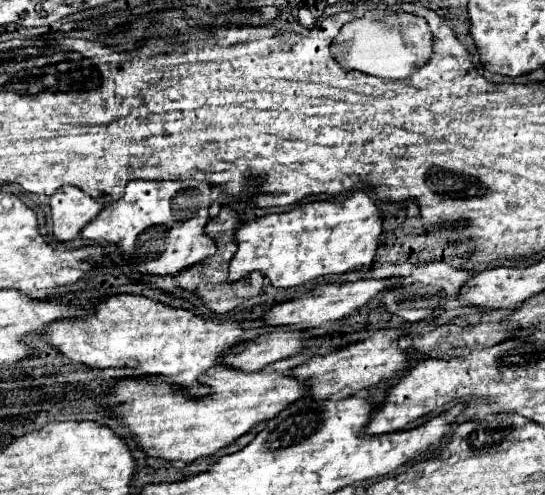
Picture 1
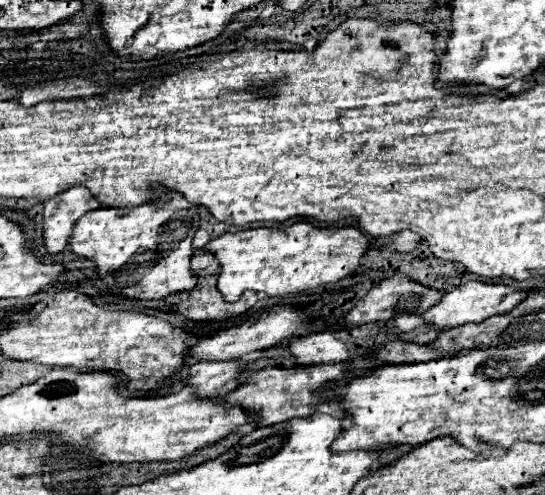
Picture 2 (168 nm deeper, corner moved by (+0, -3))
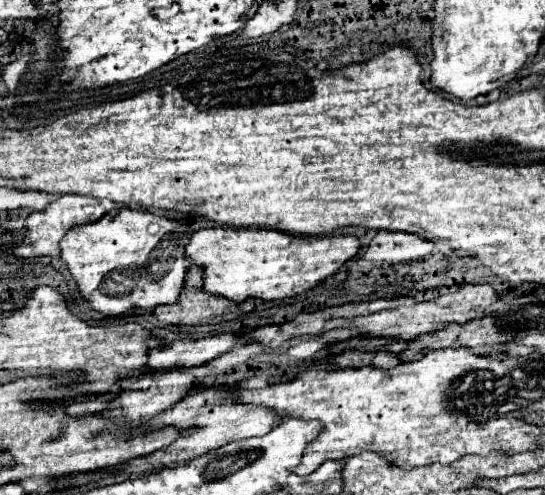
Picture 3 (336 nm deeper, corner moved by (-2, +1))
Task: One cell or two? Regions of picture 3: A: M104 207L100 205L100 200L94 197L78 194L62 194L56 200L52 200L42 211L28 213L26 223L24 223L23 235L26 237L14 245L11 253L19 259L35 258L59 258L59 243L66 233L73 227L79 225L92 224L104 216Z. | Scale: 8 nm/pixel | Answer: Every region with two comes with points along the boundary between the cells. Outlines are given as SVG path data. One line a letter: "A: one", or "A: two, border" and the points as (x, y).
A: one

